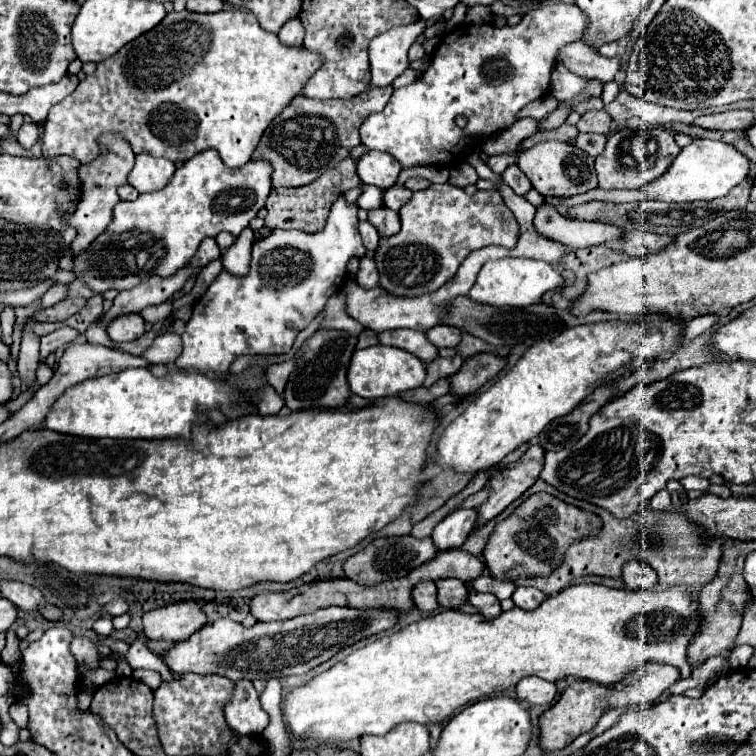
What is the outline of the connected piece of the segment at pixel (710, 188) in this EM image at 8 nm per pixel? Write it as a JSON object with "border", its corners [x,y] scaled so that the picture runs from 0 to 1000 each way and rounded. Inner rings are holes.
{"border":[[[919,183],[911,193],[906,193],[898,206],[890,212],[888,222],[872,238],[864,238],[856,243],[853,254],[858,257],[858,265],[872,265],[882,270],[903,270],[903,267],[925,267],[925,265],[946,265],[959,259],[970,246],[983,241],[991,228],[991,212],[975,201],[970,193],[954,188],[954,185],[935,185],[935,183]]]}

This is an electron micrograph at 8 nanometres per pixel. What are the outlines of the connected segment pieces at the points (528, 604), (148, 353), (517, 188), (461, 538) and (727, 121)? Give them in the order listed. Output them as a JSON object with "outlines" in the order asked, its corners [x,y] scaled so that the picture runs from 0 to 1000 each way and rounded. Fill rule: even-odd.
{"outlines":[[[[684,778],[679,783],[679,796],[684,804],[692,804],[692,807],[708,807],[716,802],[716,796],[721,794],[721,786],[713,783],[710,778]]],[[[229,439],[213,442],[205,452],[187,468],[197,481],[226,481],[239,468],[239,447]]],[[[684,217],[671,220],[671,225],[668,225],[663,233],[665,233],[665,238],[679,249],[679,254],[687,257],[687,259],[694,259],[694,257],[705,249],[702,241],[700,241],[700,235],[684,222]]],[[[607,672],[581,690],[570,706],[581,728],[607,725],[631,693],[631,672]]],[[[967,146],[956,151],[940,151],[940,153],[925,153],[917,159],[917,167],[933,169],[933,172],[985,172],[991,164],[996,164],[996,148],[993,146]]]]}

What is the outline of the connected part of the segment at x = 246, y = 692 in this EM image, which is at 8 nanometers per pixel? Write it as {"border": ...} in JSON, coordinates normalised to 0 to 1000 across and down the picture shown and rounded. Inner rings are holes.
{"border":[[[316,899],[308,907],[308,918],[298,931],[298,952],[319,974],[345,971],[353,963],[356,947],[345,937],[343,921],[329,899]]]}

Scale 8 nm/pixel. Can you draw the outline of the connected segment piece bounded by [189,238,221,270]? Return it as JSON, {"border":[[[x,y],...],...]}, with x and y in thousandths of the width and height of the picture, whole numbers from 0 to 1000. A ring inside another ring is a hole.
{"border":[[[274,315],[274,317],[269,317],[269,323],[261,328],[261,336],[258,336],[258,341],[253,344],[250,352],[253,352],[255,357],[266,357],[266,354],[271,354],[276,347],[287,344],[290,339],[292,339],[292,331],[290,331],[284,315]]]}

